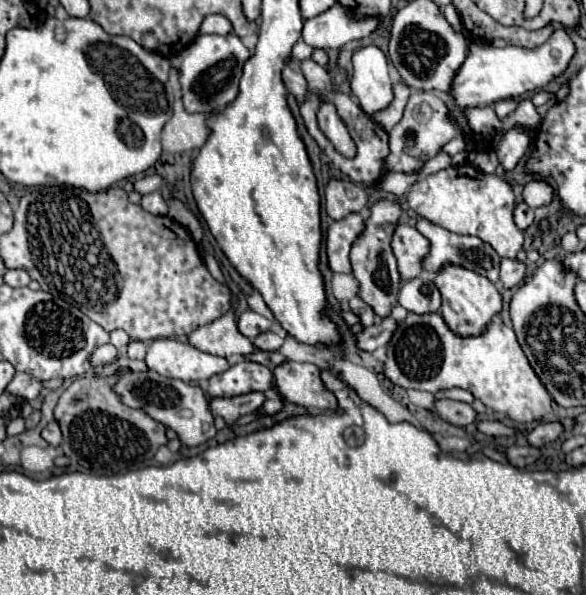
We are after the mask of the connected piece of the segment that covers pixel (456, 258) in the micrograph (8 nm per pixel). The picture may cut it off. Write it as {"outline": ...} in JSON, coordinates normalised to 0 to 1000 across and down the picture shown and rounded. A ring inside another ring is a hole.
{"outline":[[[715,370],[712,373],[712,387],[718,387],[718,393],[725,393],[725,400],[732,400],[735,407],[735,424],[732,424],[732,434],[725,434],[725,447],[722,454],[732,454],[732,457],[746,457],[753,454],[753,447],[759,444],[783,444],[783,447],[794,447],[800,454],[811,454],[814,461],[834,467],[838,474],[848,474],[852,471],[852,427],[824,403],[817,403],[814,397],[790,397],[790,393],[773,393],[753,380],[739,380],[732,370]]]}

